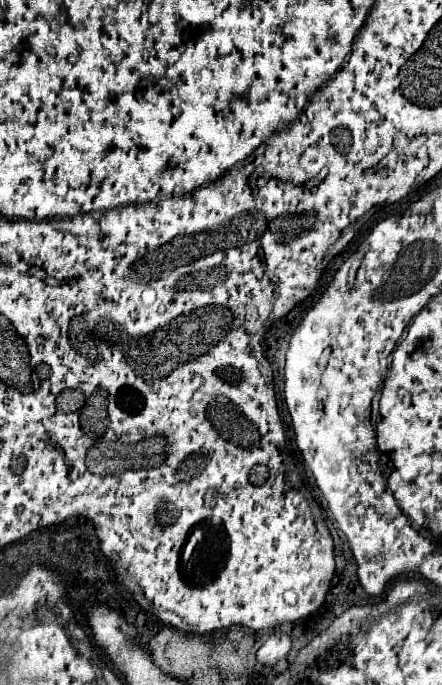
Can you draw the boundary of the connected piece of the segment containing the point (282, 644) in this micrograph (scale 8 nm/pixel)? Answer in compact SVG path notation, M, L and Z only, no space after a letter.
M275 633L269 635L269 639L261 645L261 649L257 651L257 659L265 665L273 665L277 659L285 657L289 649L291 649L291 637L285 633Z

